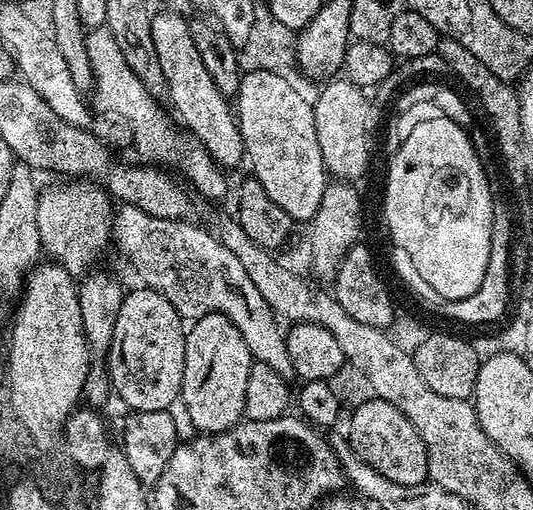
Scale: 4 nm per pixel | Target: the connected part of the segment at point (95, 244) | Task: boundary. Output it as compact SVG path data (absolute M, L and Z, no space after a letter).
M72 180L69 186L45 189L38 200L38 232L45 255L73 276L83 276L113 241L114 202L107 190L92 180Z

